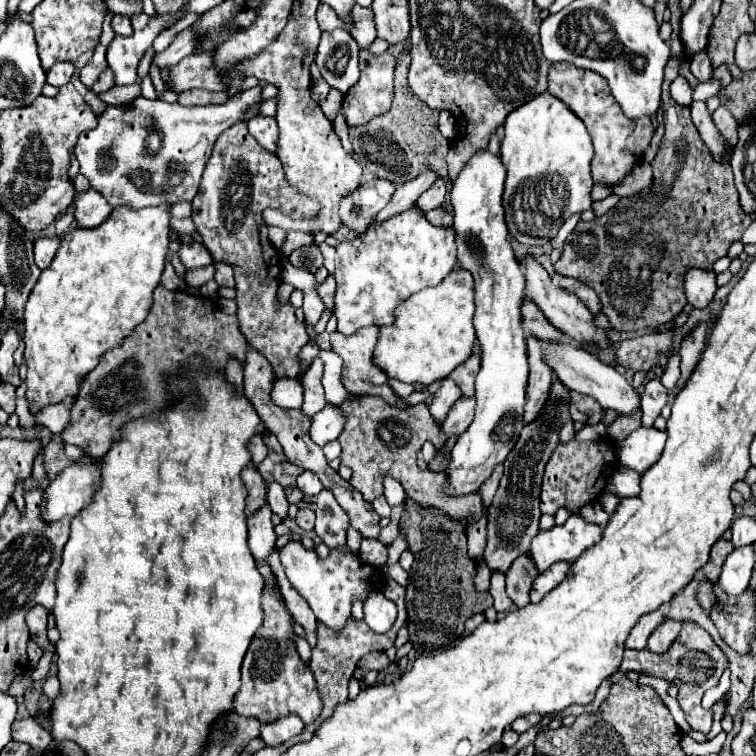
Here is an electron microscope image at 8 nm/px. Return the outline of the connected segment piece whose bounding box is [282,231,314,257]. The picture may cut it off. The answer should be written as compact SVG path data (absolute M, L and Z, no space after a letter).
M286 231L282 253L288 257L296 247L312 245L312 241L314 241L314 235L308 235L308 233L302 233L302 231Z

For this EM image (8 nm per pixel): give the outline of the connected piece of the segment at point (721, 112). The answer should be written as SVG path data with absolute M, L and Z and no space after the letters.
M719 106L713 113L712 119L725 141L732 149L738 143L737 121L724 106Z

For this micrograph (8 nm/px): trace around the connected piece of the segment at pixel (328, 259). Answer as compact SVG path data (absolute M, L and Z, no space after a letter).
M322 242L320 244L317 244L320 251L323 254L324 257L324 264L323 266L327 269L329 274L334 274L335 271L335 253L336 249L334 247L331 247L327 245L325 242Z

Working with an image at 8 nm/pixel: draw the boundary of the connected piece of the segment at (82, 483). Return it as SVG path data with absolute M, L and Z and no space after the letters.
M94 463L66 467L50 485L42 497L42 519L46 523L60 521L62 517L74 517L86 507L94 493L94 481L98 481L98 469Z

